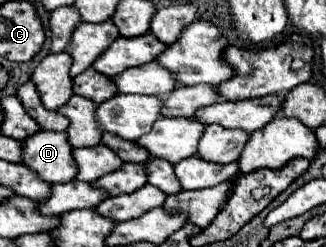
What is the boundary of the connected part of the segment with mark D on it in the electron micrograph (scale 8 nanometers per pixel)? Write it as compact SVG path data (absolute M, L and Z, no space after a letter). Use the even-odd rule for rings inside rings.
M35 132L21 140L21 164L49 184L69 182L77 174L65 132Z

